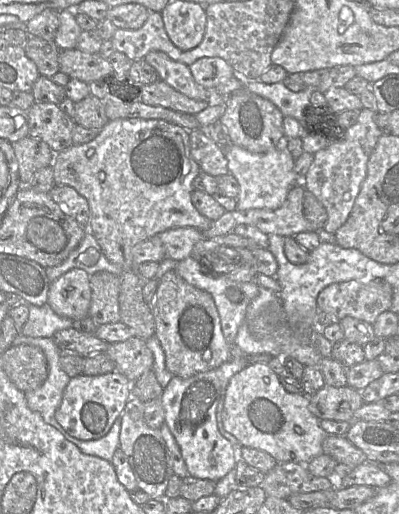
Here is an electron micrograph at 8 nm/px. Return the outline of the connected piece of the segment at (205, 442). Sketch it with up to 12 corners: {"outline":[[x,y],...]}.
{"outline":[[225,372],[173,376],[165,424],[189,475],[214,482],[240,451],[221,435]]}

